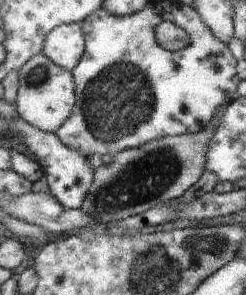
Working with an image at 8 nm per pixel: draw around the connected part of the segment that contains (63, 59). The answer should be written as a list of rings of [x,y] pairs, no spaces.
[[[62,24],[53,28],[45,38],[42,53],[63,70],[72,71],[85,54],[81,24]]]

